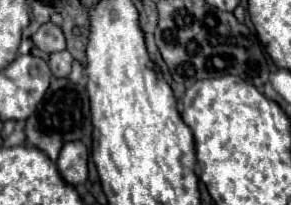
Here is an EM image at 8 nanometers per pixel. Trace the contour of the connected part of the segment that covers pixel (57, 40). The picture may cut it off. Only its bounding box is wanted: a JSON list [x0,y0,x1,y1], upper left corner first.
[32,23,66,53]

